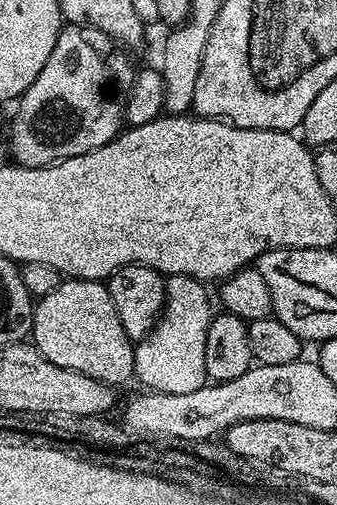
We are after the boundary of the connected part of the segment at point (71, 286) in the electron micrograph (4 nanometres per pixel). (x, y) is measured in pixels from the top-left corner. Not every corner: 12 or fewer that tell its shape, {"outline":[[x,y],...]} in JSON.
{"outline":[[66,277],[36,299],[31,342],[114,388],[135,342],[104,281]]}

